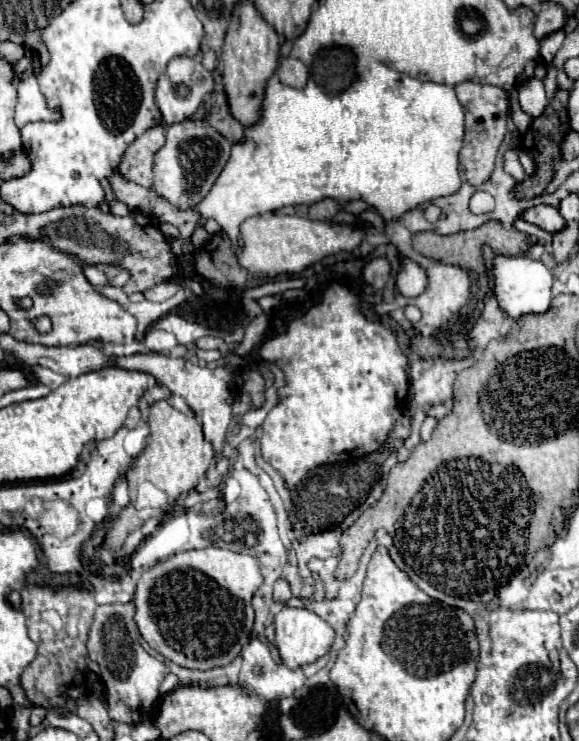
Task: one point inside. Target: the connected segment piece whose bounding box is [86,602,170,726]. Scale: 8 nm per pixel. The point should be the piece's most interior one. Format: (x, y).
(132, 677)

